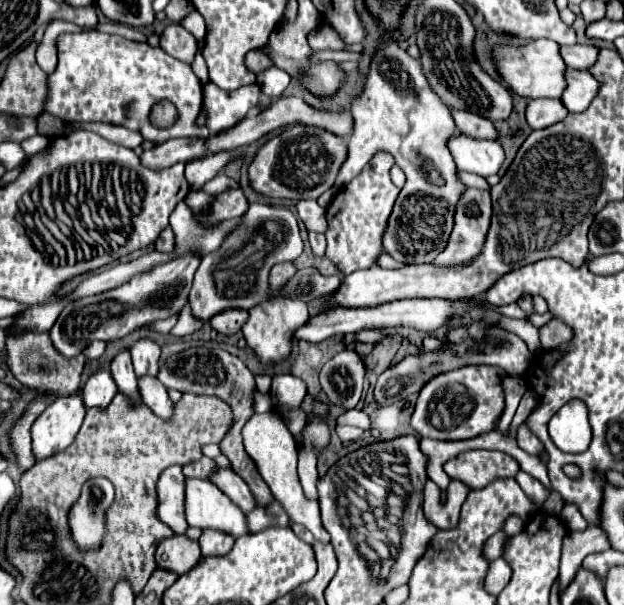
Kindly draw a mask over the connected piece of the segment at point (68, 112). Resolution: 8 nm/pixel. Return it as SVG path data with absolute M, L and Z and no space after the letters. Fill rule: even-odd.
M81 32L81 34L61 34L57 38L57 50L59 50L59 64L57 70L49 76L49 102L47 112L69 120L69 122L105 122L129 128L133 132L139 132L145 140L153 144L163 144L171 138L199 138L207 140L211 134L205 126L197 124L197 116L203 106L203 84L195 76L193 68L187 62L175 60L169 54L165 54L161 48L153 48L147 42L133 42L123 36L103 34L103 32ZM167 98L173 102L179 110L179 120L175 126L167 130L159 130L149 122L149 110L151 106Z

